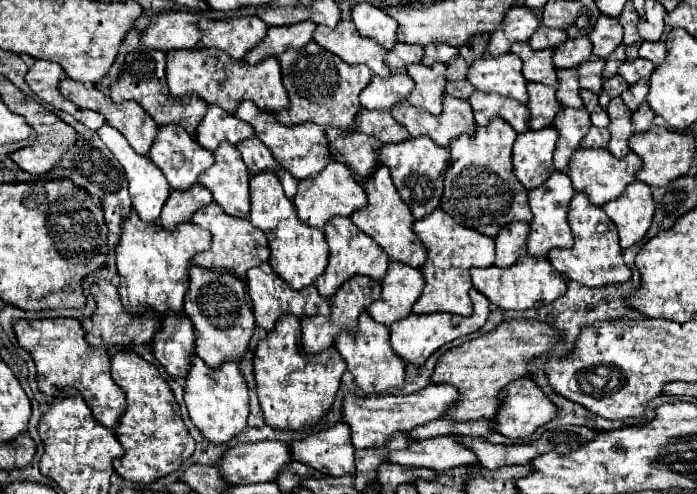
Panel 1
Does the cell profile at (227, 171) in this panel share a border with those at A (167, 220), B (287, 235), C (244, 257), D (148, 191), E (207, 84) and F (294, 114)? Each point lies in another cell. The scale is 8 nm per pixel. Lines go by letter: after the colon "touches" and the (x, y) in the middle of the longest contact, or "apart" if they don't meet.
A: touches (207, 188)
B: touches (249, 196)
C: touches (227, 213)
D: apart
E: apart
F: apart

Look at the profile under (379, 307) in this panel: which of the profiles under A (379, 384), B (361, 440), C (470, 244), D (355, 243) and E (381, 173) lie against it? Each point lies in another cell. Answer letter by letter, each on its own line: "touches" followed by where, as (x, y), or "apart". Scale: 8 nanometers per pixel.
A: touches (375, 320)
B: apart
C: touches (421, 291)
D: touches (386, 270)
E: touches (405, 263)

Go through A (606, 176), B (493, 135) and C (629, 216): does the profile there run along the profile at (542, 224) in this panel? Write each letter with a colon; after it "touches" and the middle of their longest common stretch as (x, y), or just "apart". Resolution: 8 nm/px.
A: touches (570, 181)
B: touches (529, 206)
C: apart

